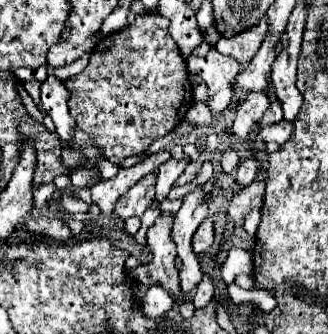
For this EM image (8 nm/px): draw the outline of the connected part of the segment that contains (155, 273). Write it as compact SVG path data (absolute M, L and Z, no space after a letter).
M163 212L159 220L149 228L147 240L149 240L149 250L153 252L153 260L149 264L141 264L137 268L129 271L129 276L145 286L157 284L163 290L167 290L173 300L179 298L181 286L179 286L179 270L175 268L175 242L171 240L171 222L173 214Z

